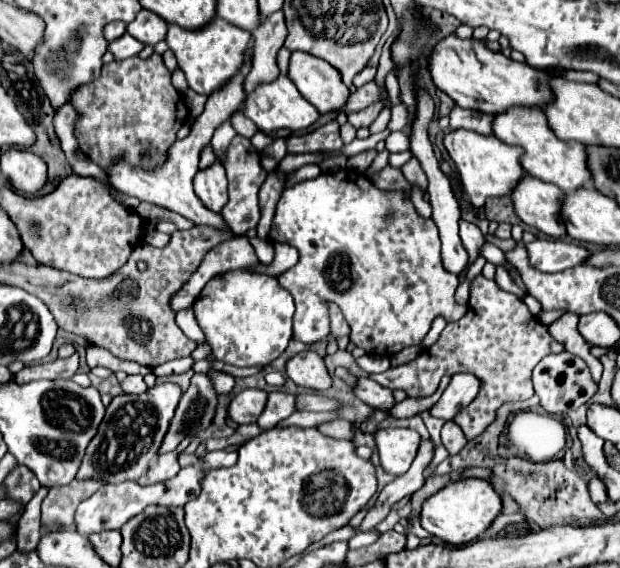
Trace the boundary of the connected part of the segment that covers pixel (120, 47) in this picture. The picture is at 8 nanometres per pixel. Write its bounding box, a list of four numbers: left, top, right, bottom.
[109,33,145,59]

